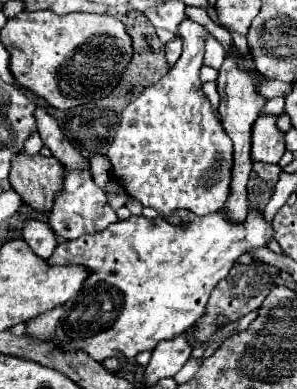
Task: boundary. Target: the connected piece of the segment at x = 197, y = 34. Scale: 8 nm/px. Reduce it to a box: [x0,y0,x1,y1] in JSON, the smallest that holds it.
[107,22,233,226]

